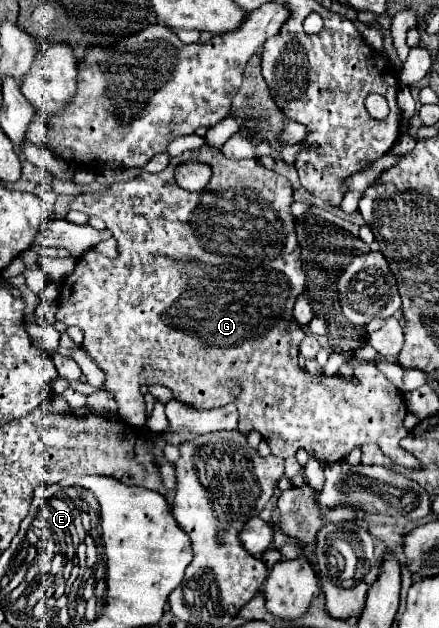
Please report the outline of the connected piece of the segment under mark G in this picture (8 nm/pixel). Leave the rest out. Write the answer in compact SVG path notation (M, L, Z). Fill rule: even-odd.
M208 145L198 147L196 151L186 151L180 157L172 157L170 165L158 173L142 173L140 177L134 177L130 181L124 183L112 183L110 187L106 187L100 193L82 193L76 195L70 203L70 209L78 209L84 213L94 213L98 215L104 223L106 229L112 231L114 239L118 241L118 257L116 259L106 259L102 255L98 255L94 249L90 249L86 255L80 257L80 261L76 261L76 269L72 271L72 275L64 277L64 281L60 283L60 295L56 301L56 319L66 323L66 325L76 325L84 331L84 341L82 341L82 349L88 353L88 357L106 373L106 383L104 387L108 391L114 393L114 399L118 403L118 415L128 421L130 425L136 427L136 393L140 391L142 385L166 385L174 399L180 403L186 403L194 409L216 409L216 407L224 407L226 403L236 403L238 413L240 413L240 425L238 431L248 435L250 431L258 431L262 435L262 439L268 441L272 455L278 457L294 457L298 449L306 449L310 457L316 457L322 463L332 463L332 461L342 461L354 447L360 447L364 443L376 443L384 455L388 455L396 465L402 467L410 467L416 469L416 457L410 457L408 451L400 449L400 439L406 437L406 429L402 425L406 407L402 403L402 395L400 391L374 367L374 363L360 363L354 367L352 377L358 379L358 383L354 381L346 381L346 379L338 379L338 377L312 377L308 373L304 373L298 365L298 345L304 339L304 329L294 321L292 317L292 309L296 299L304 293L306 289L306 275L302 269L302 261L300 261L300 247L296 241L296 231L294 231L294 217L290 215L290 205L292 205L292 187L288 183L286 177L278 175L278 173L266 169L257 159L231 160L224 159L224 155L218 149L212 149ZM186 159L202 159L208 161L212 165L212 179L206 185L206 189L198 191L198 193L188 193L180 187L176 187L176 179L174 179L174 169L176 165L180 165ZM232 385L242 385L242 395L232 399L230 395L230 387Z

